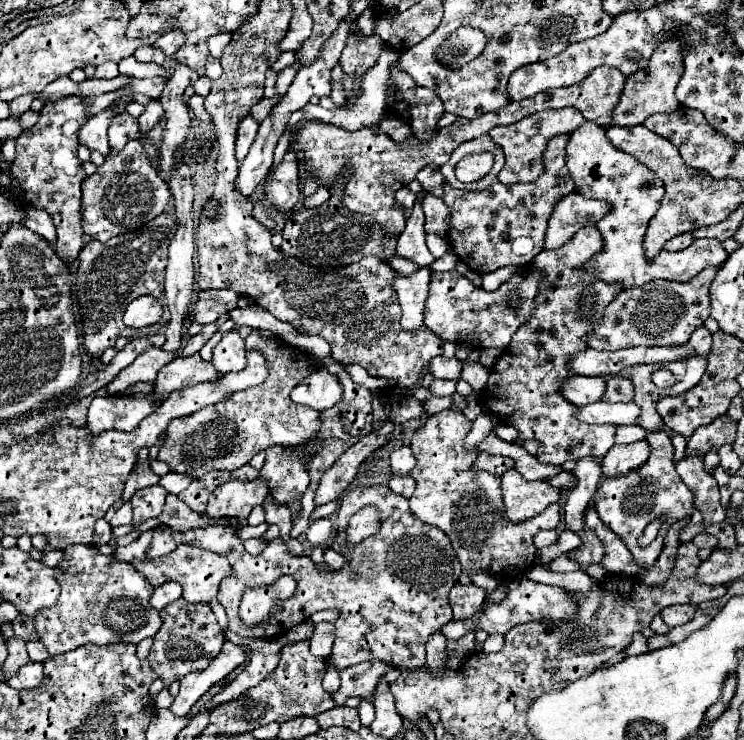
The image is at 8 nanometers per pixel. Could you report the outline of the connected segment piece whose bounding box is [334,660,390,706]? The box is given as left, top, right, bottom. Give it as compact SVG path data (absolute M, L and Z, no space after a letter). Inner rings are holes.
M368 660L368 662L360 662L356 666L350 666L348 670L342 670L340 672L342 684L334 696L336 704L342 706L348 696L360 696L360 698L372 700L380 678L388 670L390 670L390 664L382 662L382 660Z

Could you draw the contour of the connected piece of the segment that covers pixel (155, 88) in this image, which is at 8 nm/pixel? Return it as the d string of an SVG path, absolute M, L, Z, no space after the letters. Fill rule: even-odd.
M146 78L146 80L134 80L132 84L124 86L122 90L132 90L132 92L140 92L146 94L152 100L158 100L164 92L164 78Z

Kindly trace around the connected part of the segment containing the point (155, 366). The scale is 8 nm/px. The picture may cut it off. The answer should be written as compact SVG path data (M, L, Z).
M148 348L144 354L140 354L130 366L120 370L120 374L106 386L108 394L120 394L126 392L130 386L138 382L154 382L160 368L176 358L176 354L168 354L160 348Z

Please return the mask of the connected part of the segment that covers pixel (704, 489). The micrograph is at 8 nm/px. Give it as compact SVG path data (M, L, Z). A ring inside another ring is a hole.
M684 458L676 464L676 472L682 482L696 492L696 508L702 512L702 526L708 528L724 520L724 508L720 506L720 494L716 480L704 472L704 464L700 458Z

